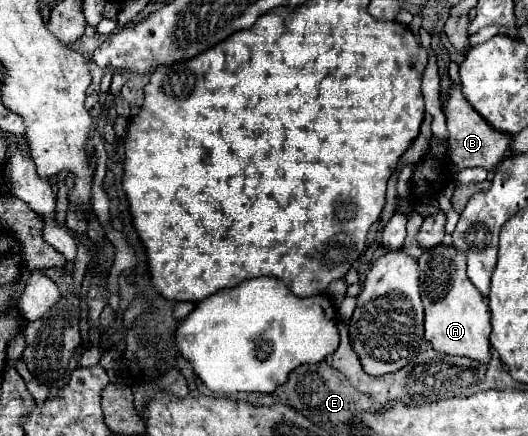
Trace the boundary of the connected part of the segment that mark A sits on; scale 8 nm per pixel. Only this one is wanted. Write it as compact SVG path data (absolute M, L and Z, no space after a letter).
M440 244L424 250L418 258L420 296L424 304L424 338L436 352L466 356L476 362L490 362L490 312L484 296L466 276L466 254L452 244Z

